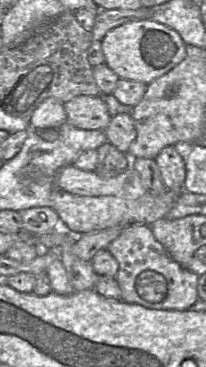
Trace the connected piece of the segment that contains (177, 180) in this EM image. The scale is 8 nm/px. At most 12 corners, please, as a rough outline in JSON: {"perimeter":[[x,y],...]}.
{"perimeter":[[175,146],[155,158],[165,187],[184,190],[186,168]]}

